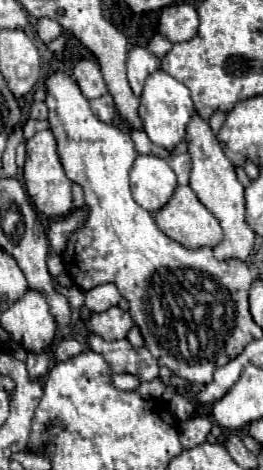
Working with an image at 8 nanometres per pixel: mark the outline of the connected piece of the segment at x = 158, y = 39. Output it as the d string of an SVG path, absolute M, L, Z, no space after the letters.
M156 33L149 41L147 48L158 58L165 56L172 48L173 44L160 33Z

